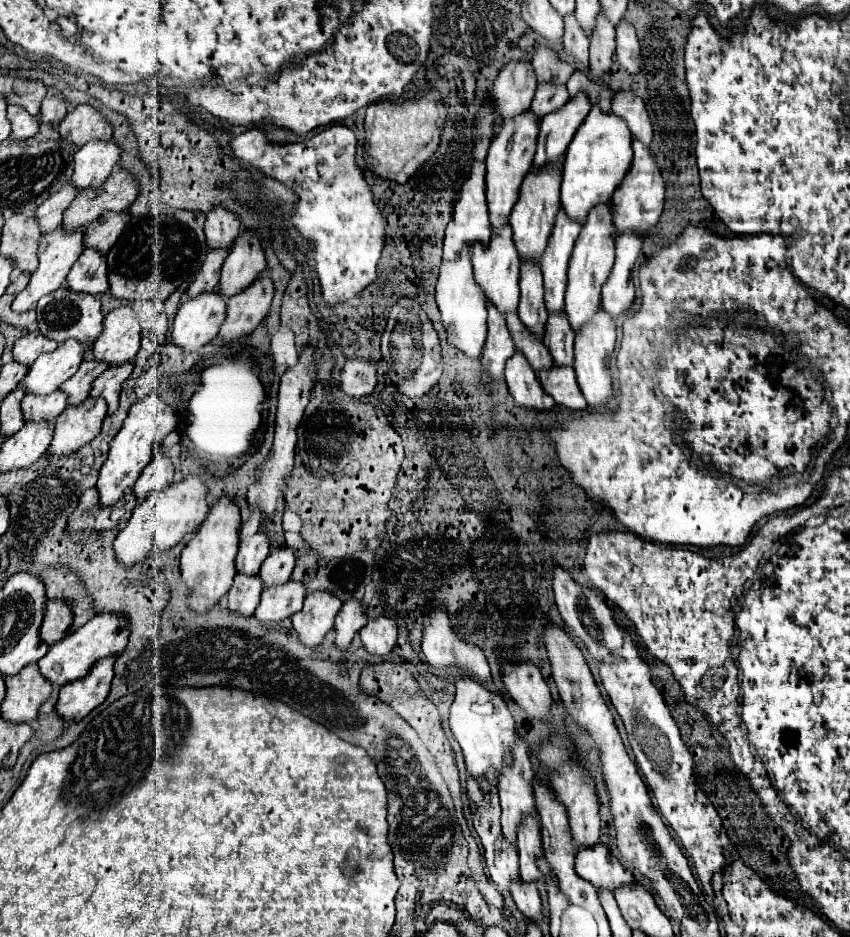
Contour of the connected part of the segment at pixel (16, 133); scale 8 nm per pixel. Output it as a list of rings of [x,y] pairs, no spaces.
[[[8,106],[8,120],[12,122],[12,138],[26,140],[40,128],[40,118],[28,114],[22,106]]]

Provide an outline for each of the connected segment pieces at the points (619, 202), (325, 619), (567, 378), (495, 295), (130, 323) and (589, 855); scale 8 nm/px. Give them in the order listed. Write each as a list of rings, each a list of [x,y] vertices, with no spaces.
[[[640,140],[632,142],[634,148],[634,160],[630,164],[630,170],[626,174],[626,178],[620,182],[620,186],[614,190],[614,226],[620,232],[624,230],[638,230],[642,232],[642,236],[646,236],[646,232],[656,226],[660,214],[662,214],[662,206],[664,206],[664,180],[658,168],[658,162],[654,158],[654,154],[650,152],[648,146],[644,146]]]
[[[312,592],[304,600],[304,608],[292,616],[296,634],[306,646],[316,646],[334,626],[334,618],[342,600],[332,592]]]
[[[554,364],[552,368],[544,368],[538,372],[538,378],[542,378],[544,390],[556,400],[556,404],[562,404],[570,410],[584,410],[586,400],[582,396],[582,390],[576,382],[576,374],[572,366],[558,366]]]
[[[510,224],[498,228],[498,232],[492,230],[490,244],[486,248],[482,244],[474,244],[474,248],[472,248],[472,264],[474,264],[474,278],[480,284],[480,288],[484,290],[486,298],[492,304],[496,304],[500,312],[516,310],[518,298],[520,298],[520,288],[518,288],[518,280],[520,280],[520,256],[518,256],[516,248],[514,248]]]
[[[132,306],[114,308],[102,320],[104,332],[94,342],[92,354],[96,360],[106,360],[118,366],[134,360],[140,350],[140,320]]]
[[[598,842],[594,848],[578,848],[576,852],[576,872],[584,880],[592,882],[596,888],[616,888],[634,882],[634,876],[624,868],[616,856],[610,854],[608,846]]]

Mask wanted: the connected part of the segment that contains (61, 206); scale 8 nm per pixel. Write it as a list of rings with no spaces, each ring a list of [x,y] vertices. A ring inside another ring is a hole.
[[[64,184],[56,194],[46,198],[38,206],[36,216],[38,216],[38,222],[42,226],[42,234],[52,232],[52,228],[58,228],[62,224],[64,210],[70,206],[70,202],[74,200],[76,194],[78,194],[78,188],[74,188],[74,184]]]

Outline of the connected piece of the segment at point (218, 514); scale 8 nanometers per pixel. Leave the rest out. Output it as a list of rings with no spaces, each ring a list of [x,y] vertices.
[[[224,494],[212,508],[208,518],[202,522],[194,538],[186,544],[180,556],[180,572],[182,580],[188,584],[190,592],[190,606],[196,612],[206,612],[214,606],[232,586],[236,574],[236,554],[240,542],[240,508],[232,496]]]

